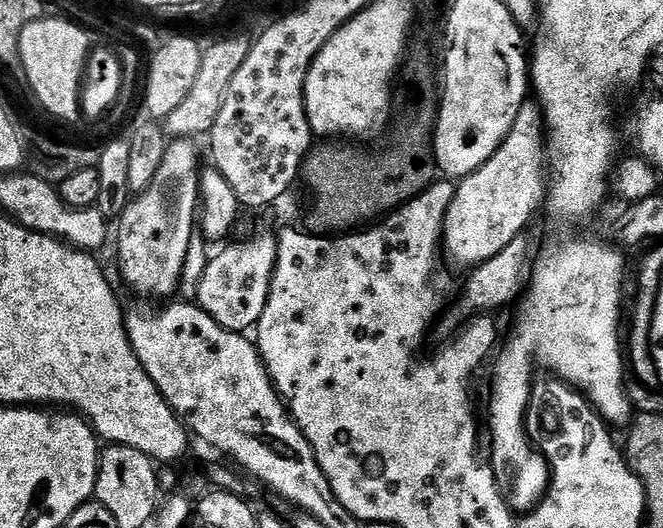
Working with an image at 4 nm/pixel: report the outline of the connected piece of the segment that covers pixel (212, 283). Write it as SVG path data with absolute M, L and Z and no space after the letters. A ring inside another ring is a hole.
M264 232L241 244L231 244L209 259L201 280L198 304L206 314L210 314L210 318L214 318L214 322L232 332L244 334L249 331L247 328L257 327L266 310L276 268L277 237Z

